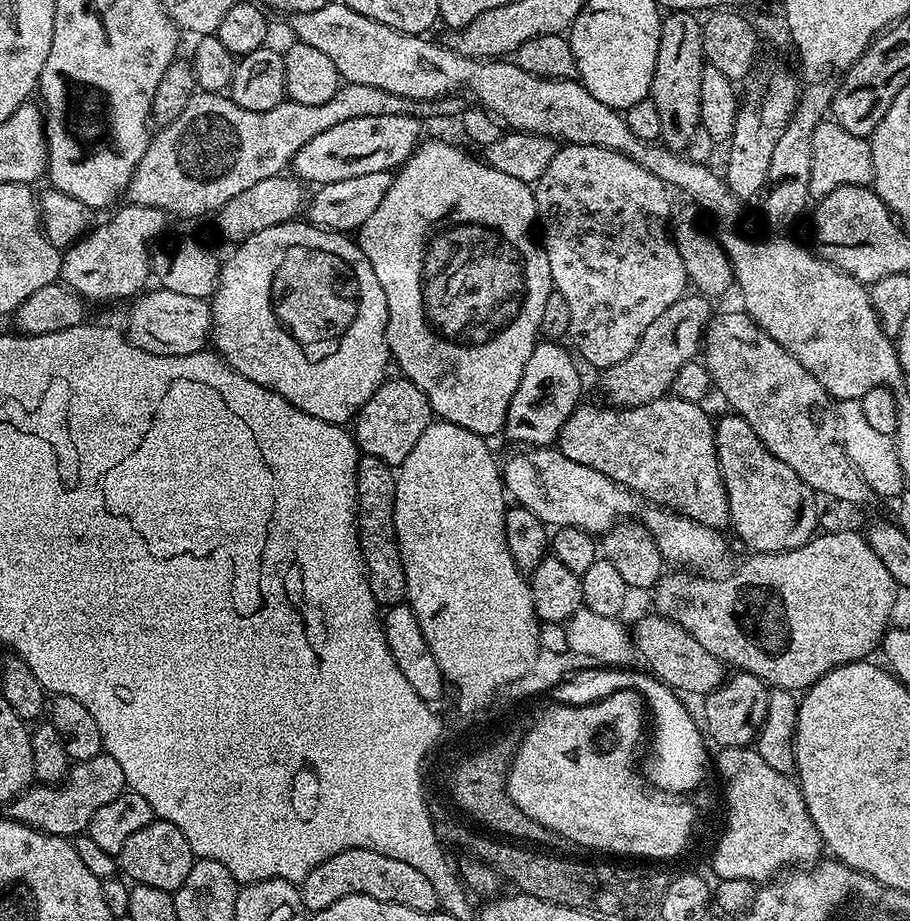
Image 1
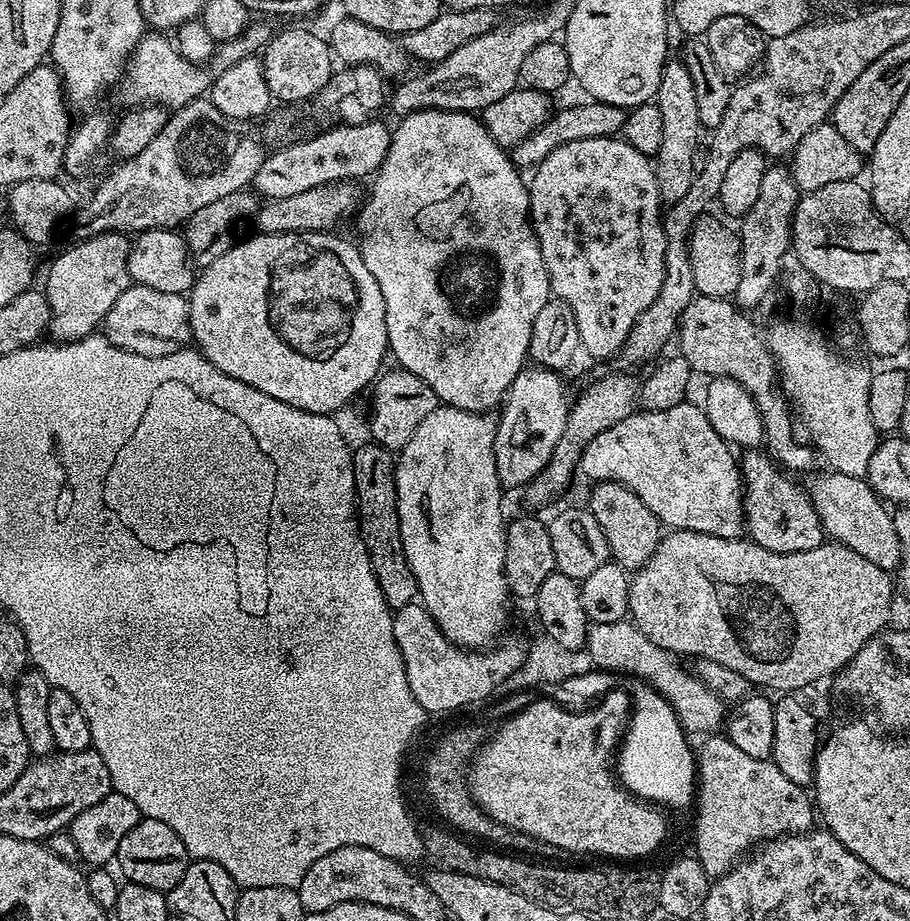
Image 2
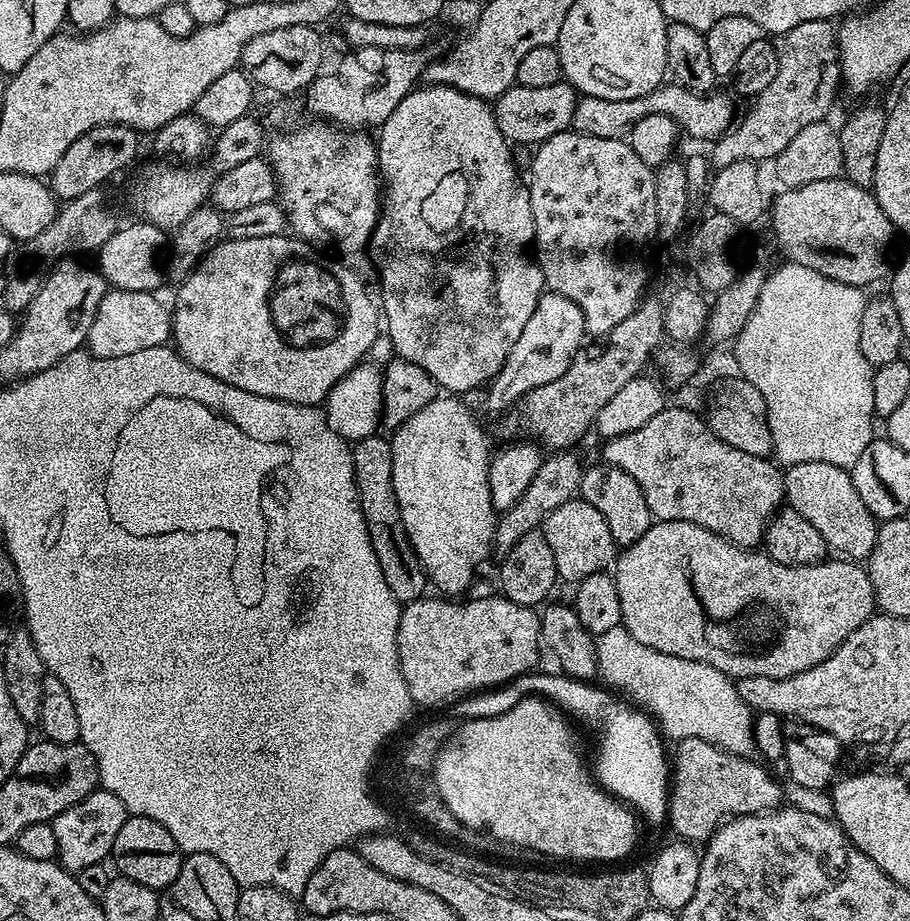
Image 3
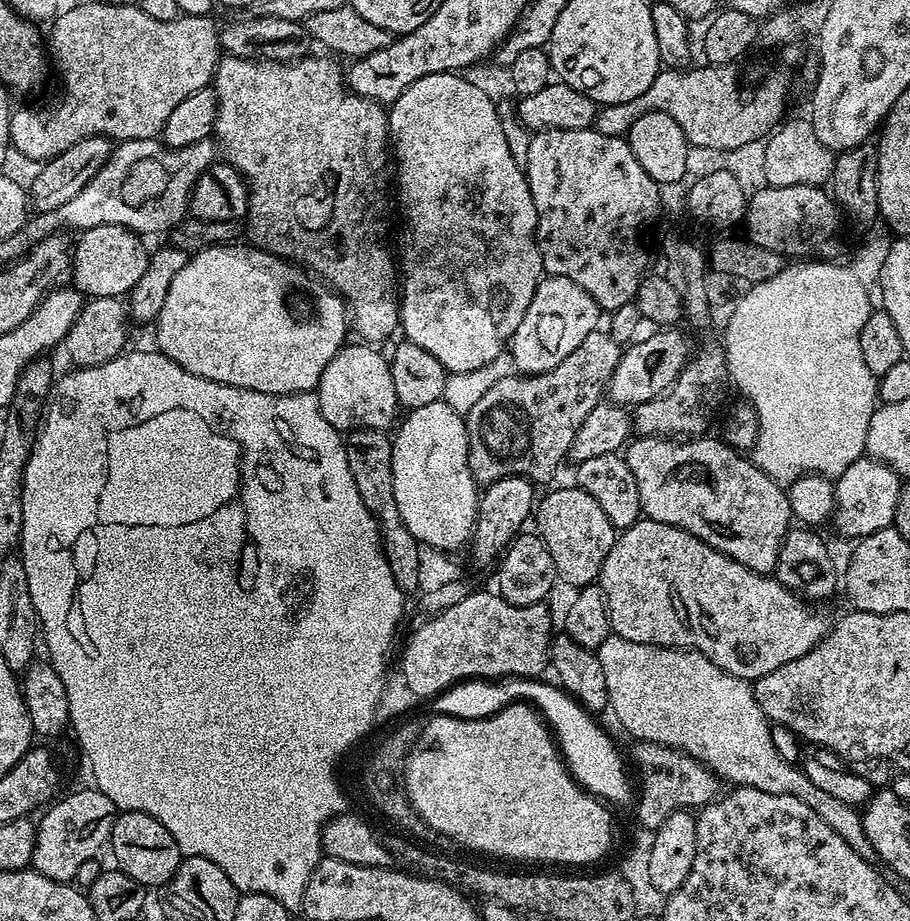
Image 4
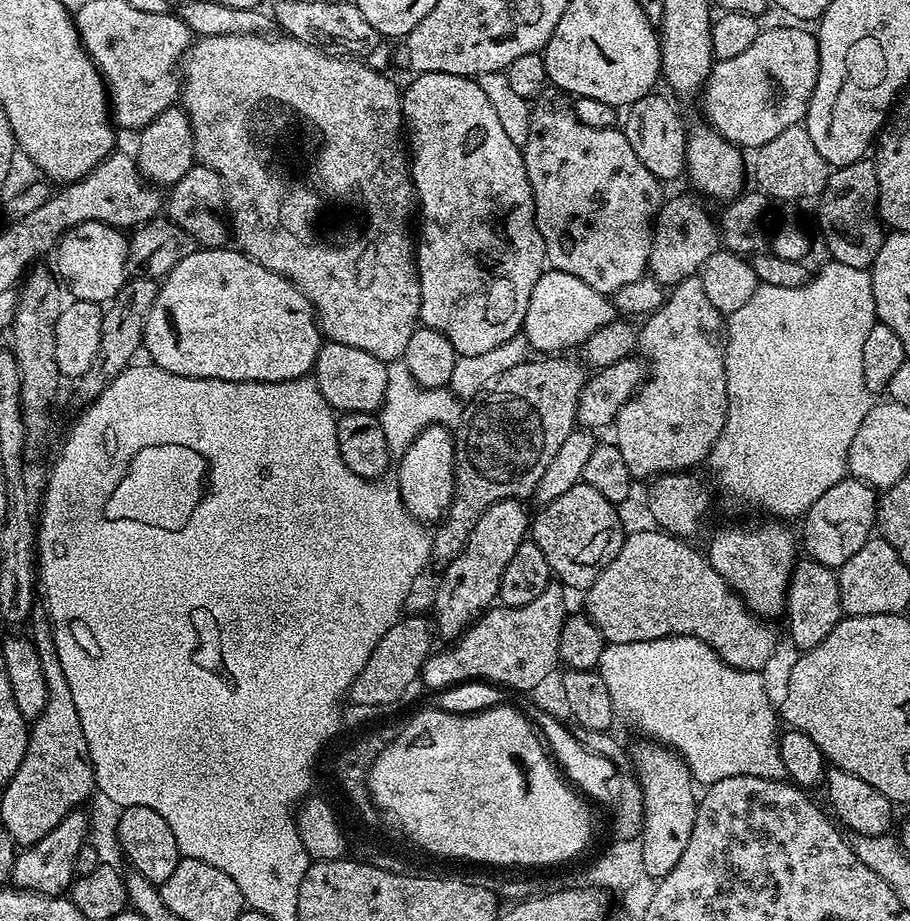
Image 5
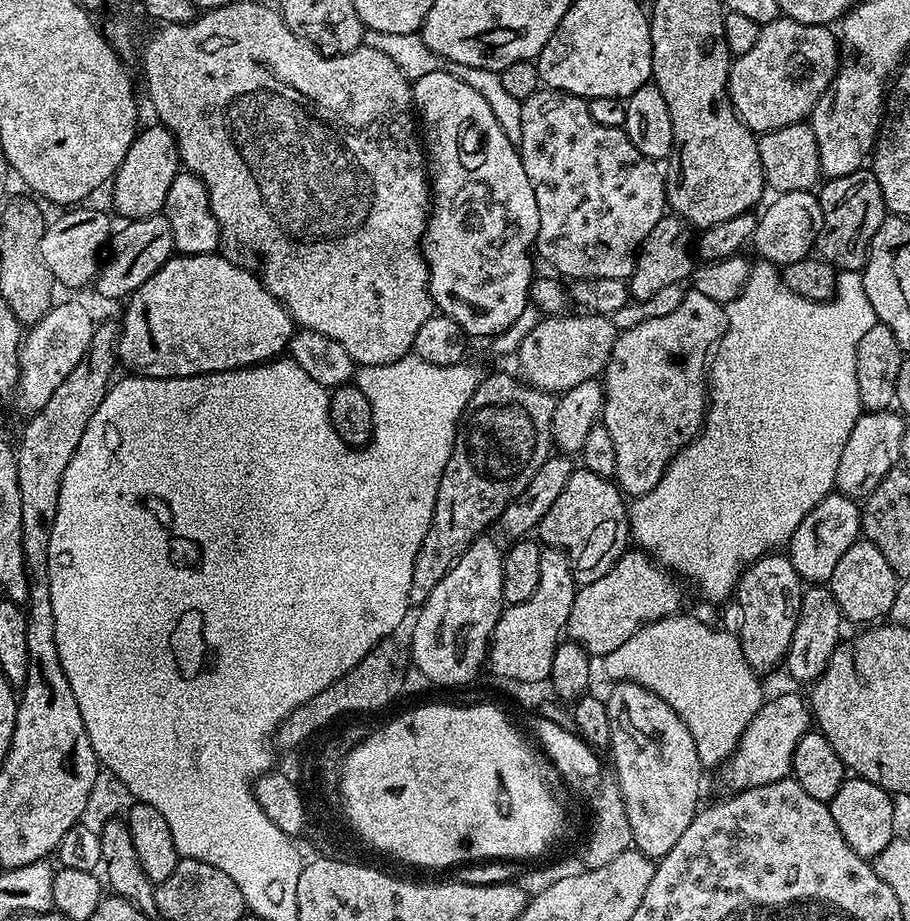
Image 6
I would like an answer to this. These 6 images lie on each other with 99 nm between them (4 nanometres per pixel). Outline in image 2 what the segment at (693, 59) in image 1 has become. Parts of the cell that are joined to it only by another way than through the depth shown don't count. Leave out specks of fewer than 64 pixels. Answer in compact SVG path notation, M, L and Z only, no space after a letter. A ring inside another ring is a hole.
M679 59L665 61L663 74L660 76L659 88L654 103L661 111L662 139L653 157L655 181L661 201L667 205L674 204L690 190L690 183L696 173L693 166L694 154L699 149L698 134L702 129L698 118L698 106L695 105L694 86L690 74Z

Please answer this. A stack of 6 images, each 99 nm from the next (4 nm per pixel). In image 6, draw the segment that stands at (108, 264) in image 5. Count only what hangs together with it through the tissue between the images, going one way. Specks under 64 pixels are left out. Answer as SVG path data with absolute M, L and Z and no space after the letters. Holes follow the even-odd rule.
M72 206L56 221L49 223L42 234L40 253L42 262L50 266L50 274L54 274L57 285L63 288L84 288L97 278L102 263L102 253L114 232L112 220L100 208L84 208L88 206Z

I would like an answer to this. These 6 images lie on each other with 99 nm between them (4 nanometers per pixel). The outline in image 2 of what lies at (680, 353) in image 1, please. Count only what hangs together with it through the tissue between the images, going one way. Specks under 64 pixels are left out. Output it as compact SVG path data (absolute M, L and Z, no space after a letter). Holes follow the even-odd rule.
M617 372L594 381L576 400L569 409L566 430L562 432L549 462L534 479L523 489L522 495L529 509L540 510L550 500L565 492L574 474L577 475L582 456L582 450L590 444L603 430L616 425L635 411L639 397L639 379L628 372Z

